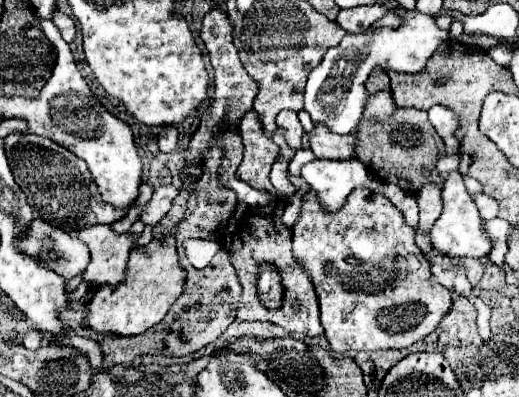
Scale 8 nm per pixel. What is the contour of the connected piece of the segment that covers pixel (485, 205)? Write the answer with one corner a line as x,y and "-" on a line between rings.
478,192
478,194
474,194
472,198
474,198
474,202
476,202
476,206
478,206
478,212
480,212
480,216
482,216
484,220
496,218
496,214
498,214
496,200
492,200
490,196
486,196
484,192

